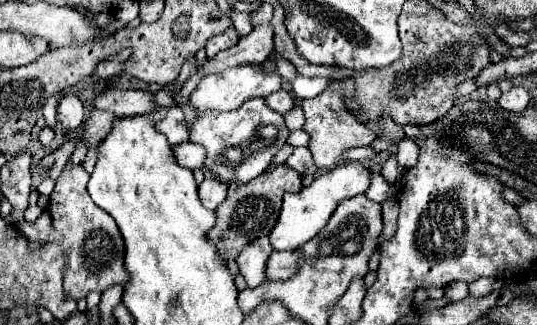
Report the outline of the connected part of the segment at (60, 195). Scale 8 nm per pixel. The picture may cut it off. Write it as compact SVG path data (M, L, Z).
M68 163L58 177L56 187L50 195L50 203L42 211L42 215L34 223L18 223L18 229L26 235L26 239L40 243L58 243L64 249L64 289L74 299L82 299L90 291L104 291L112 285L124 285L128 281L128 271L124 267L124 239L120 235L120 229L116 227L116 221L90 199L86 191L88 179L90 173L86 173L82 165L76 167Z

